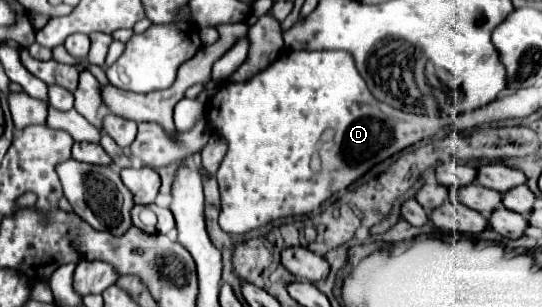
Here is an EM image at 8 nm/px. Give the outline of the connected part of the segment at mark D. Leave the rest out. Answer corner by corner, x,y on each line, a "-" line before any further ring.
287,51
283,53
275,63
271,63
265,71
259,75
251,77
247,83
225,83
213,99
207,103
207,119
209,125
215,133
227,139
229,151
217,171
217,183
219,183
219,193
221,193
221,209
219,209
219,225
227,233
239,233
245,235
247,231
253,231
273,219
289,217
289,215
307,215
313,213
325,199
329,199
333,193
349,187
353,181
357,181
363,173
367,173
373,165
385,161
393,153
421,141
423,137
429,137
437,131
441,131
449,121
445,119
435,119
435,117
421,117
421,115
411,115
403,111
395,111
393,107
387,107
385,103
379,103
367,89
363,77
359,75
351,55
347,51

